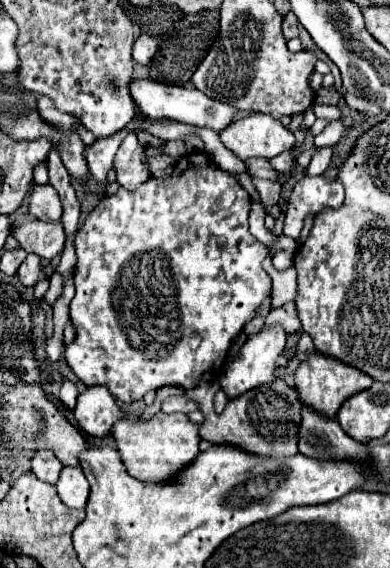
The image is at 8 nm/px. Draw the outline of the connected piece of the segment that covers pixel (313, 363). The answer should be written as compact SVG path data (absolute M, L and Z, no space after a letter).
M314 352L306 362L302 362L294 374L294 388L298 392L300 402L312 408L314 412L322 412L322 416L328 416L328 418L336 418L336 412L346 402L346 398L370 388L372 382L374 380L364 372L356 372L356 368L342 364L340 360L322 356L318 352Z

